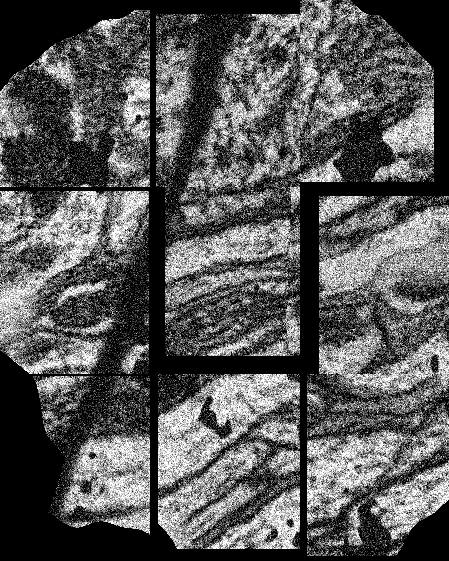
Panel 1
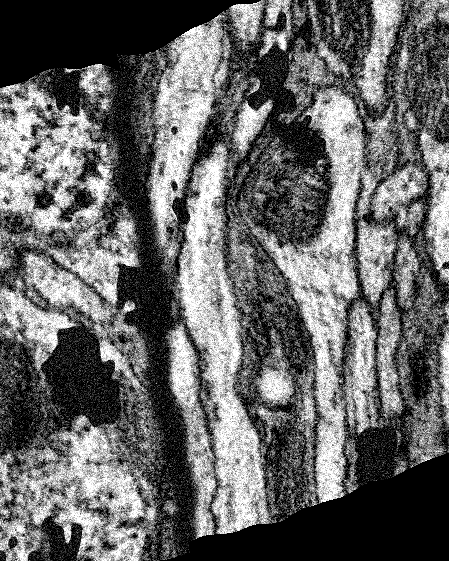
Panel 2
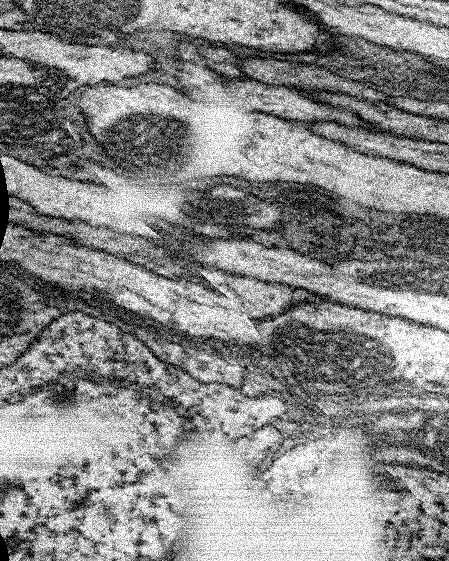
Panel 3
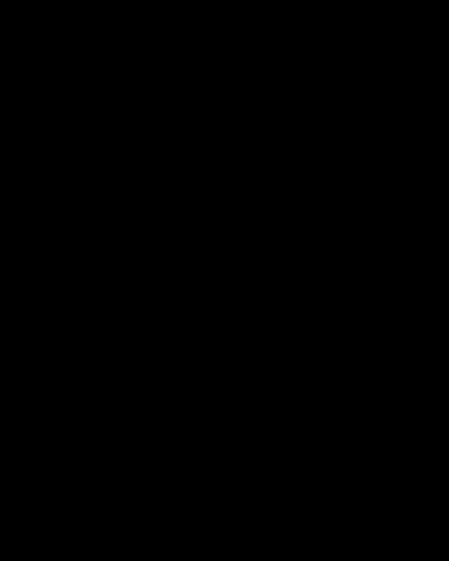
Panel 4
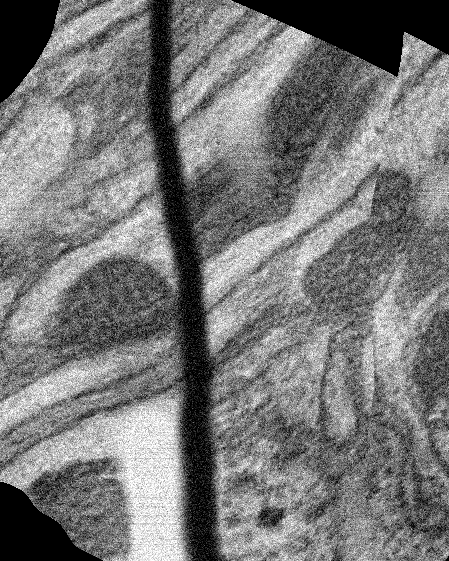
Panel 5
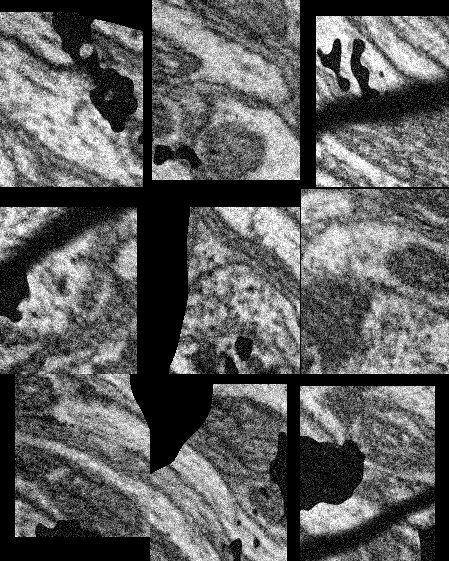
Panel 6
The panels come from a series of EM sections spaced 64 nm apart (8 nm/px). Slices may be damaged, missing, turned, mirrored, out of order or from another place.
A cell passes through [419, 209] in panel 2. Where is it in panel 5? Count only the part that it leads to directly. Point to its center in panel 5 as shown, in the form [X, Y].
[73, 191]

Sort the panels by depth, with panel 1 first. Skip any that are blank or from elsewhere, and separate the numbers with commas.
1, 6, 3, 5, 2

